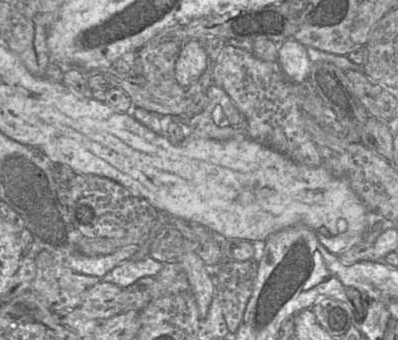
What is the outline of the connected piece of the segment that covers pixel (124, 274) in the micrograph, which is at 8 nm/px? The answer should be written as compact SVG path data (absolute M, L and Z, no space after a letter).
M151 256L140 260L128 259L105 274L102 281L114 283L121 288L125 288L145 276L154 276L161 271L164 263L157 261Z

